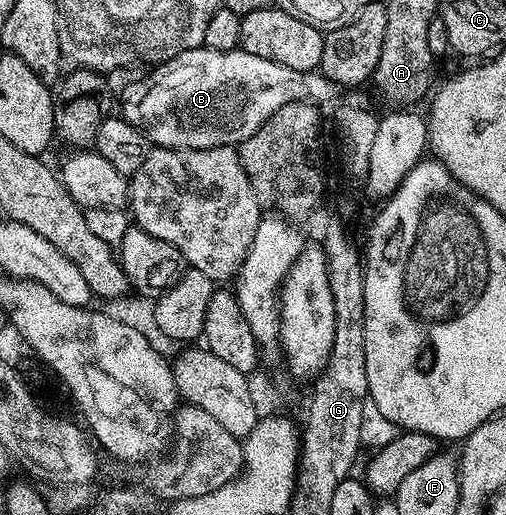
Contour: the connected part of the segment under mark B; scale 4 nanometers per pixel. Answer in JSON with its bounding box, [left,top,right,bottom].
[121,47,337,149]

